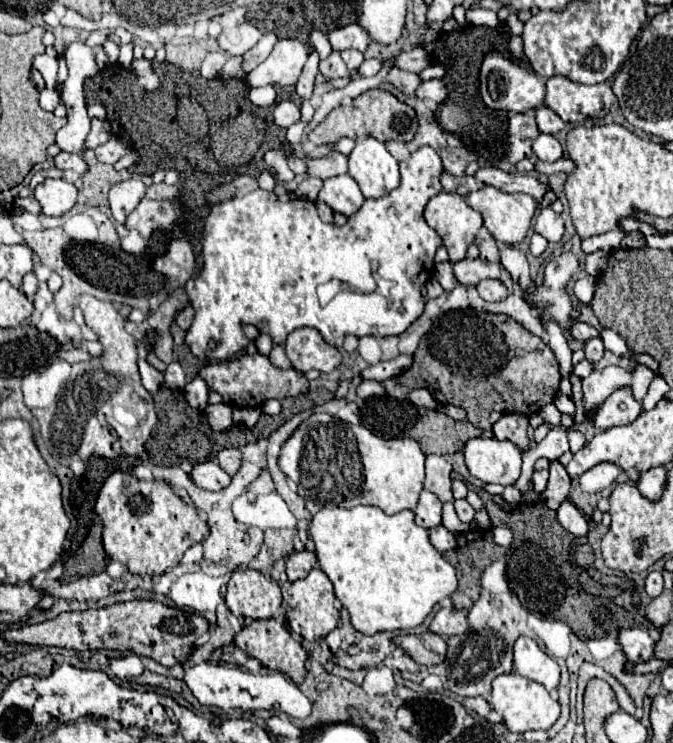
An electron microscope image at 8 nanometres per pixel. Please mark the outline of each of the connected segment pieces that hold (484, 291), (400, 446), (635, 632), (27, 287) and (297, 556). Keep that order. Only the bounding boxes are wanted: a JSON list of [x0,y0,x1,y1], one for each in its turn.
[[476,280,508,302],[280,414,424,514],[618,628,656,664],[22,272,38,298],[286,550,318,582]]

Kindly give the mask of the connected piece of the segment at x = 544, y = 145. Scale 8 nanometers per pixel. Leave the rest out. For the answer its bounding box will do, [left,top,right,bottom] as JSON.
[532,134,564,162]

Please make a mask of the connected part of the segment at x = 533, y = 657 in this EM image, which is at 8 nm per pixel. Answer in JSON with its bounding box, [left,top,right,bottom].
[514,636,560,692]

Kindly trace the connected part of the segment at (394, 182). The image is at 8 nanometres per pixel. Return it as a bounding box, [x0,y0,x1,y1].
[348,136,400,198]

